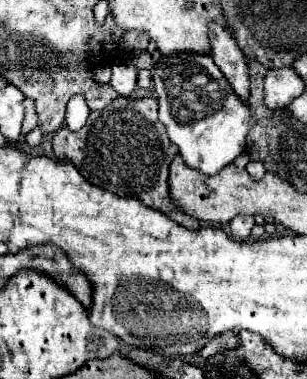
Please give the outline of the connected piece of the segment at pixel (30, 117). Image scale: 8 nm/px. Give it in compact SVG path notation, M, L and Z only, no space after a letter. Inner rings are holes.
M31 98L25 100L25 120L23 120L23 128L21 132L27 134L37 126L37 112L35 112L35 104L31 104Z

